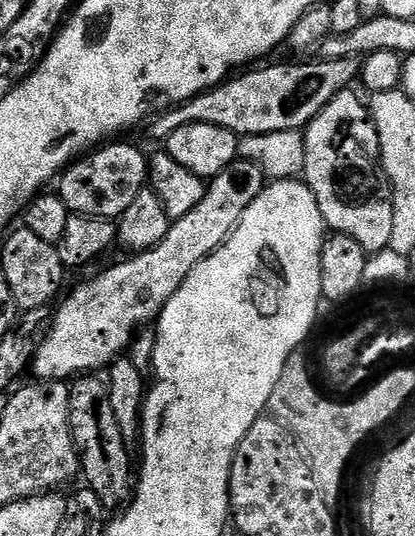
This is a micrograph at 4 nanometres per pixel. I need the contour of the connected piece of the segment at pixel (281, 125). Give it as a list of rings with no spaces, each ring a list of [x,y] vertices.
[[[347,56],[339,60],[321,58],[316,61],[305,63],[305,60],[297,60],[294,66],[258,65],[246,69],[220,86],[160,111],[148,123],[149,134],[164,140],[171,136],[171,132],[175,132],[175,128],[183,128],[183,124],[219,124],[219,128],[227,128],[238,136],[304,131],[309,122],[315,120],[315,116],[319,116],[319,112],[323,112],[331,100],[335,100],[335,96],[350,89],[354,85],[352,82],[356,83],[361,77],[361,58]]]

